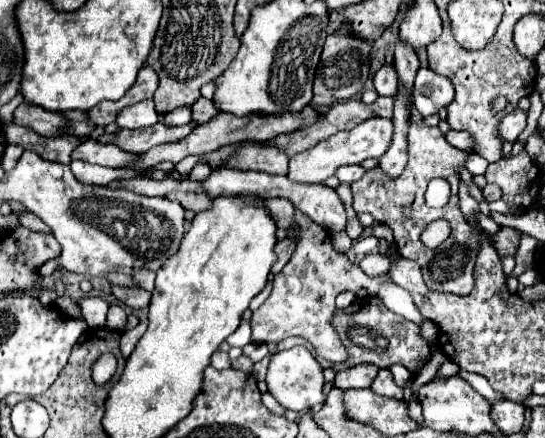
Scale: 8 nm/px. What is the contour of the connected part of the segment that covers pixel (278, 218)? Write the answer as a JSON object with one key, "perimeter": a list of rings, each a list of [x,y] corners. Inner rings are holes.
{"perimeter":[[[268,198],[268,200],[258,200],[256,206],[264,206],[268,212],[272,212],[274,222],[276,222],[276,236],[284,236],[286,228],[294,222],[294,206],[292,202],[284,198]]]}

